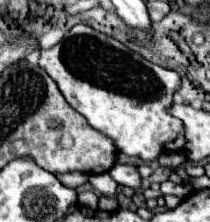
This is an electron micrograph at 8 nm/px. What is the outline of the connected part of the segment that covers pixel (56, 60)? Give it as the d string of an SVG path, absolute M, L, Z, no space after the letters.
M76 24L62 42L48 50L40 50L40 68L48 72L50 78L58 84L60 92L64 94L66 102L80 112L92 128L98 132L110 136L118 150L136 156L144 162L156 160L162 152L178 152L184 148L184 124L178 118L172 118L166 114L166 108L172 104L172 94L180 86L180 76L174 70L166 70L158 64L152 64L144 60L140 54L126 48L122 42L114 40L112 36L106 36L102 32L96 32L94 28L86 24Z

